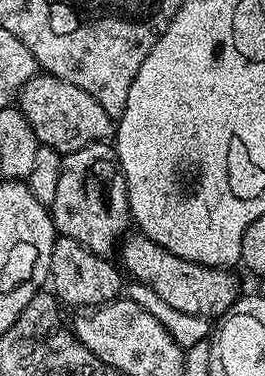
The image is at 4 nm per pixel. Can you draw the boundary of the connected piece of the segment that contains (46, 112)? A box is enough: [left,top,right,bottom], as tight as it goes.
[16,71,116,155]

